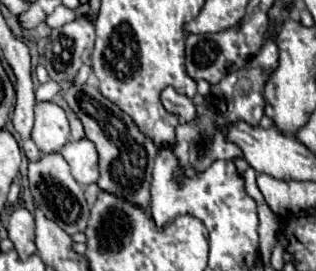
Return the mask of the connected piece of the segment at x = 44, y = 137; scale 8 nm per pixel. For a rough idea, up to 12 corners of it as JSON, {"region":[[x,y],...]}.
{"region":[[49,101],[37,103],[31,137],[41,153],[69,143],[69,119]]}

